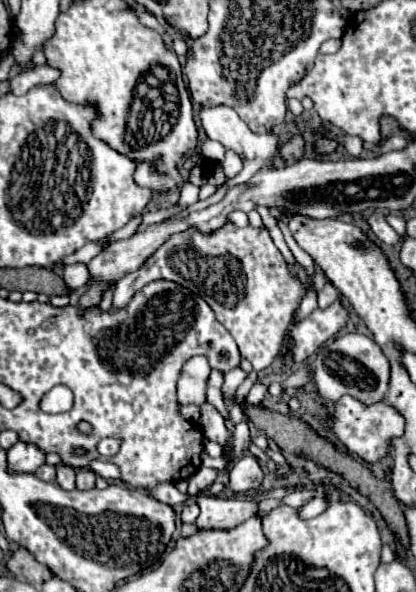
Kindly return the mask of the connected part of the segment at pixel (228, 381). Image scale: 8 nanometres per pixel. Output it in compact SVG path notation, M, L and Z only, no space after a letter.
M237 366L237 370L229 370L229 374L225 374L225 382L223 382L223 400L225 400L227 406L231 404L233 392L241 386L241 382L243 382L247 376L247 372L245 372L241 366Z

